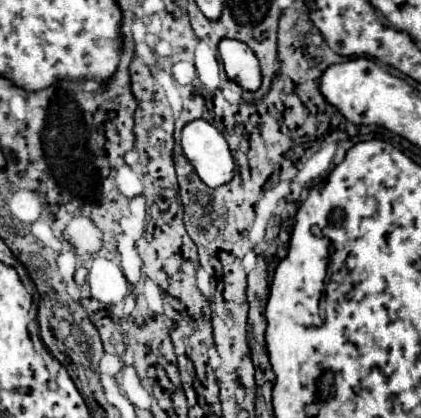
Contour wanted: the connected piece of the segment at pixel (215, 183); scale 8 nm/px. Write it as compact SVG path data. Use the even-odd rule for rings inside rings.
M198 119L184 127L182 149L208 187L220 187L232 181L234 157L224 135L208 121Z

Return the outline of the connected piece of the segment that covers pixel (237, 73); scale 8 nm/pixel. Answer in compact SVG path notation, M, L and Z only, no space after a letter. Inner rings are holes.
M222 39L220 41L220 57L226 69L226 75L236 81L246 91L256 91L262 83L260 65L254 51L236 39Z

